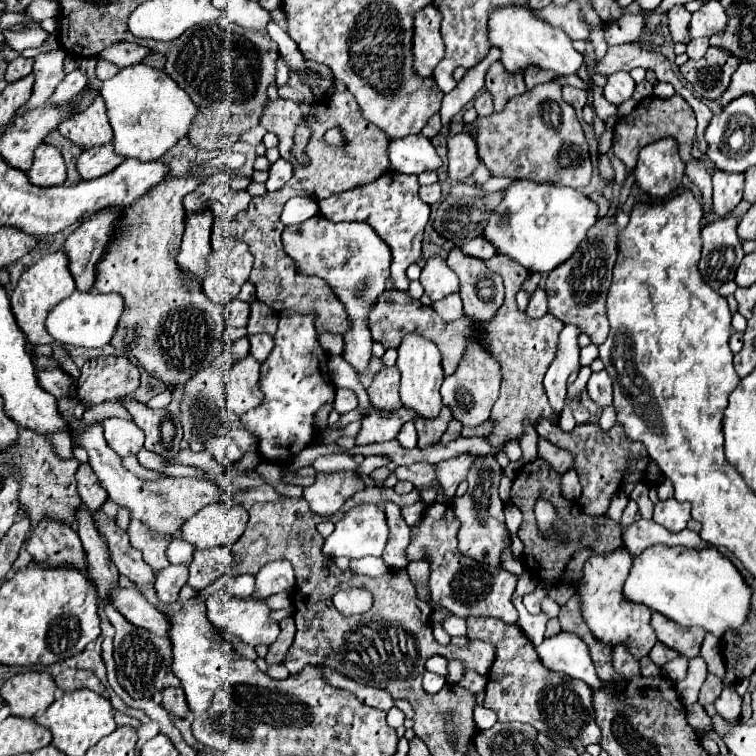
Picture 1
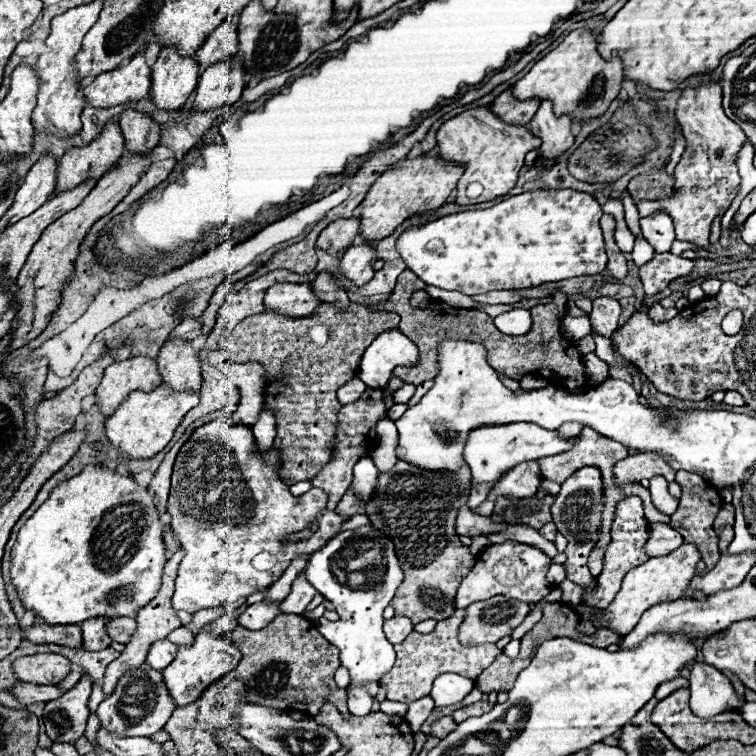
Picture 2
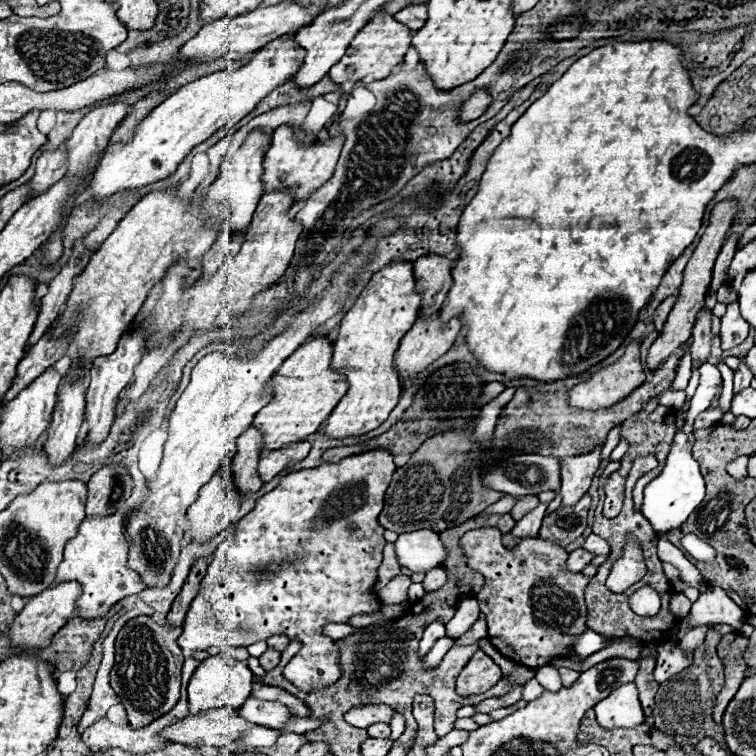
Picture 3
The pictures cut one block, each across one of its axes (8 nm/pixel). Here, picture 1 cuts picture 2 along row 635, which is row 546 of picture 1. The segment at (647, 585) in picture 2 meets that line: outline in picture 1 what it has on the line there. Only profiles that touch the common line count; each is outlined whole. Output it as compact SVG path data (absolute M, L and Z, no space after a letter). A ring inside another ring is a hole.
M620 546L618 550L606 554L592 554L584 564L584 580L582 586L578 586L578 594L582 596L582 616L586 618L592 634L610 644L628 642L630 652L636 658L642 658L656 644L656 632L650 626L652 610L648 606L626 600L622 592L622 586L630 574L632 560L634 558L626 546Z

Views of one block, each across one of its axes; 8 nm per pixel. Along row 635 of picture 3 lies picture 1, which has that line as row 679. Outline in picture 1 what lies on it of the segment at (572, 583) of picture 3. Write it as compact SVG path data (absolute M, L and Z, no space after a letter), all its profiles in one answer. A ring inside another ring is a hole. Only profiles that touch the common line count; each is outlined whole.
M470 616L466 618L466 626L470 638L490 642L496 648L484 690L484 706L498 714L498 722L526 722L552 738L558 746L580 748L600 742L600 730L594 722L592 688L586 686L586 682L548 670L524 630L516 624L506 624L498 618Z

